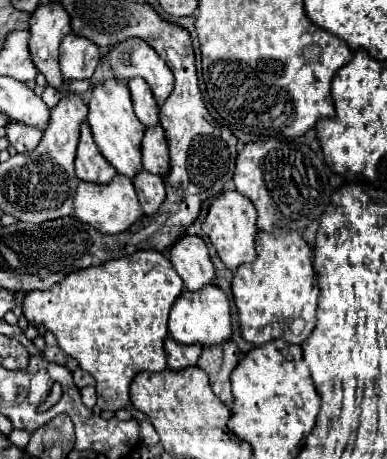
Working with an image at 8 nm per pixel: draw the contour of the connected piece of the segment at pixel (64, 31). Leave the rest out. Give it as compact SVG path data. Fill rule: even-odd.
M59 2L39 4L29 20L29 52L35 68L55 88L63 86L57 66L59 44L71 32L71 18Z

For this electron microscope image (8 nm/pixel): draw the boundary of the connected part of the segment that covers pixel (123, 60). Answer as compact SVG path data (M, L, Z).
M129 38L117 46L113 46L109 52L109 62L119 80L129 80L129 78L143 78L161 106L169 94L173 92L173 74L169 66L155 54L155 50L145 44L139 38Z

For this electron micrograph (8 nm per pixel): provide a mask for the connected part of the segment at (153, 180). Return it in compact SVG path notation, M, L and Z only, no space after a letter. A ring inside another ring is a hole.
M145 170L137 172L137 176L133 178L133 186L139 198L139 204L143 208L143 212L147 216L155 214L157 208L161 206L161 202L165 200L165 186L163 186L163 178L153 176Z

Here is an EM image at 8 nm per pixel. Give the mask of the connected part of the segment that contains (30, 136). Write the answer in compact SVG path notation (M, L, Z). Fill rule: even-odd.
M9 122L5 126L5 130L7 130L7 140L11 142L11 146L15 146L15 150L19 154L25 154L25 152L33 150L39 144L39 140L41 140L41 130L29 128L25 124Z

